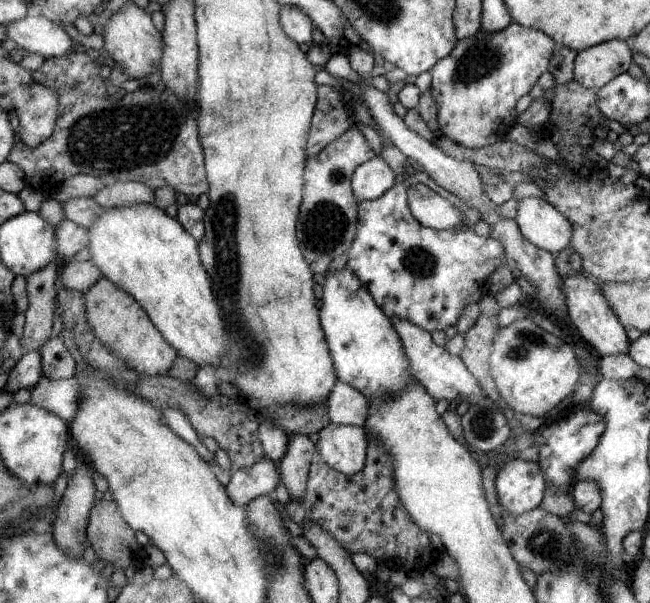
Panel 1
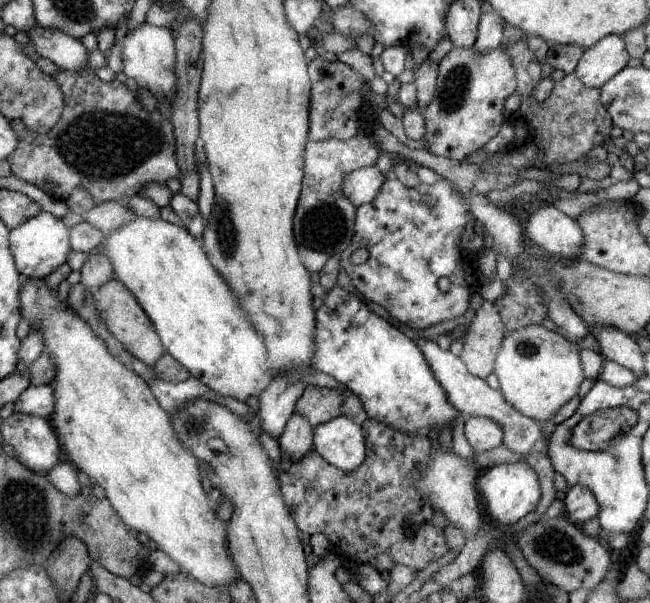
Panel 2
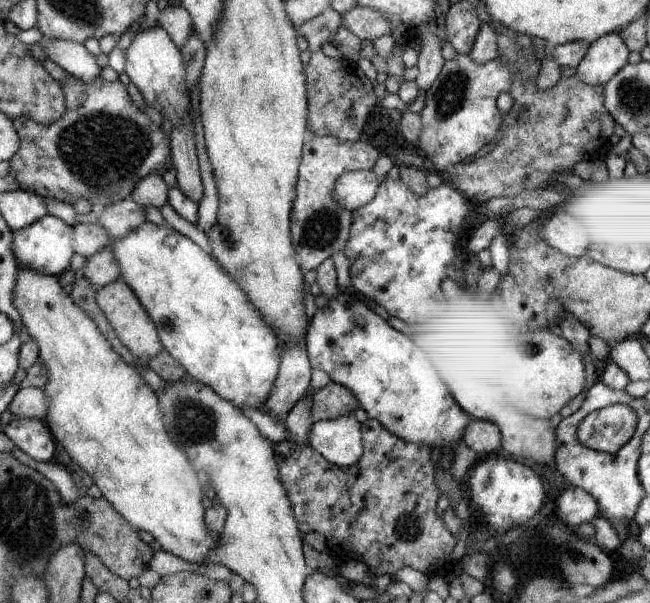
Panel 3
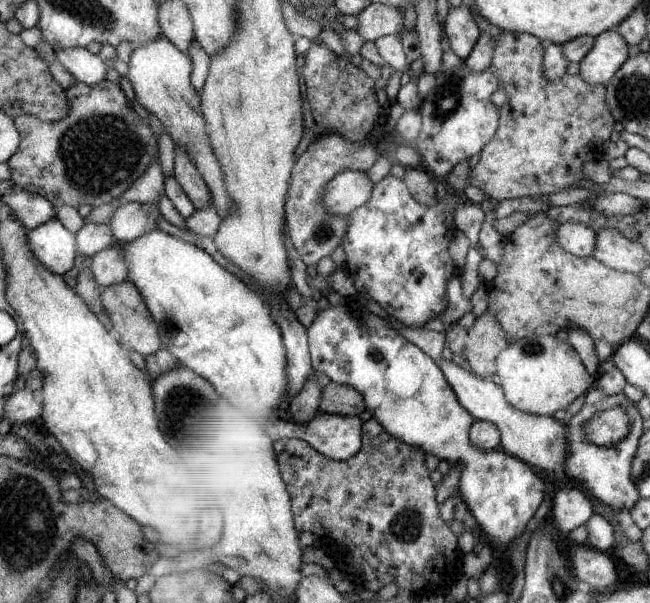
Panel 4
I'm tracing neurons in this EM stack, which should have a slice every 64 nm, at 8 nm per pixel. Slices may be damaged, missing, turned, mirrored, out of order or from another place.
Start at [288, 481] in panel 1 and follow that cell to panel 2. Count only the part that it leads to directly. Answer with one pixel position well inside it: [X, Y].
[297, 441]

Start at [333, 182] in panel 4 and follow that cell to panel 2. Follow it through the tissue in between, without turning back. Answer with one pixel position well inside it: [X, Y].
[361, 187]

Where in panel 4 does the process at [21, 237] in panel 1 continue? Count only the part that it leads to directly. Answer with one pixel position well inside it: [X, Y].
[54, 244]

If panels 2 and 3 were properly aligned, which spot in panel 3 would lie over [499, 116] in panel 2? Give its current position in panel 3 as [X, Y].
[499, 116]

